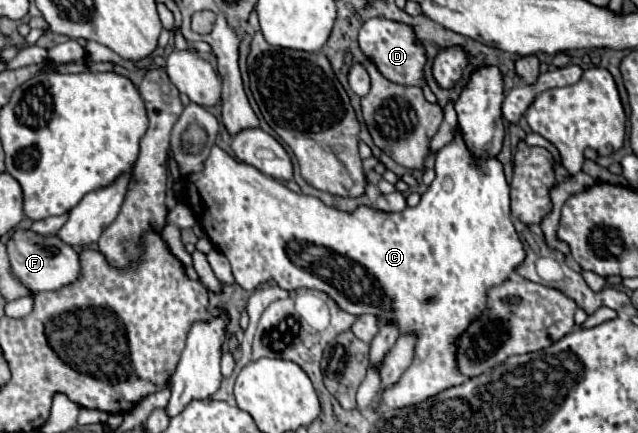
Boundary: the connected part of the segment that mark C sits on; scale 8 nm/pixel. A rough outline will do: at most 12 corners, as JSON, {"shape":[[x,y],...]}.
{"shape":[[462,135],[416,207],[346,213],[218,145],[184,175],[236,283],[414,335],[382,401],[462,385],[458,339],[524,263]]}

